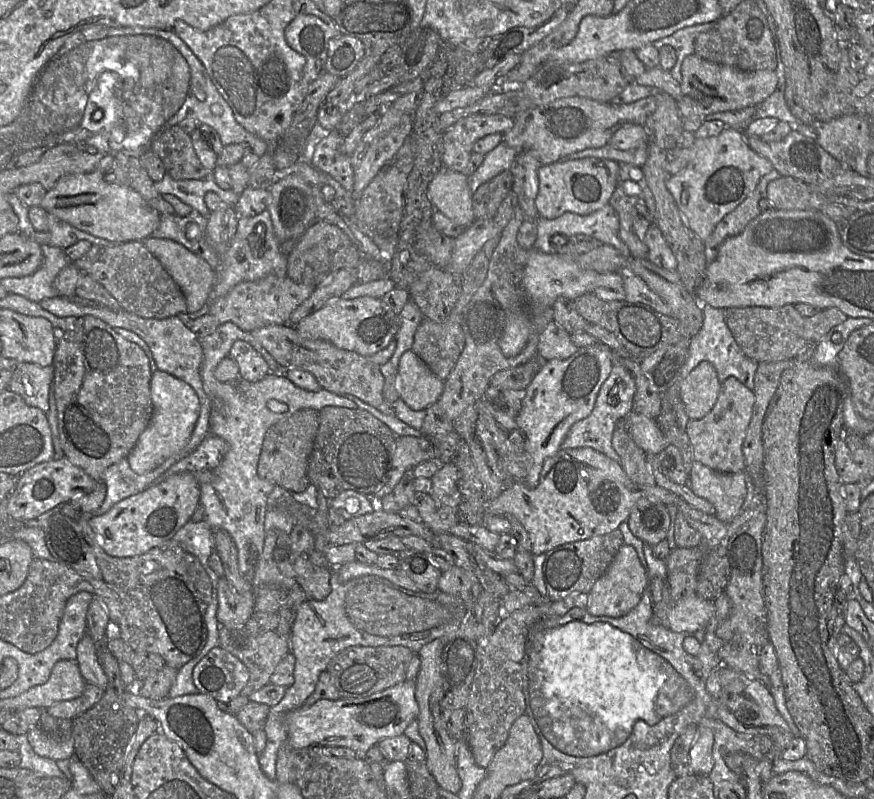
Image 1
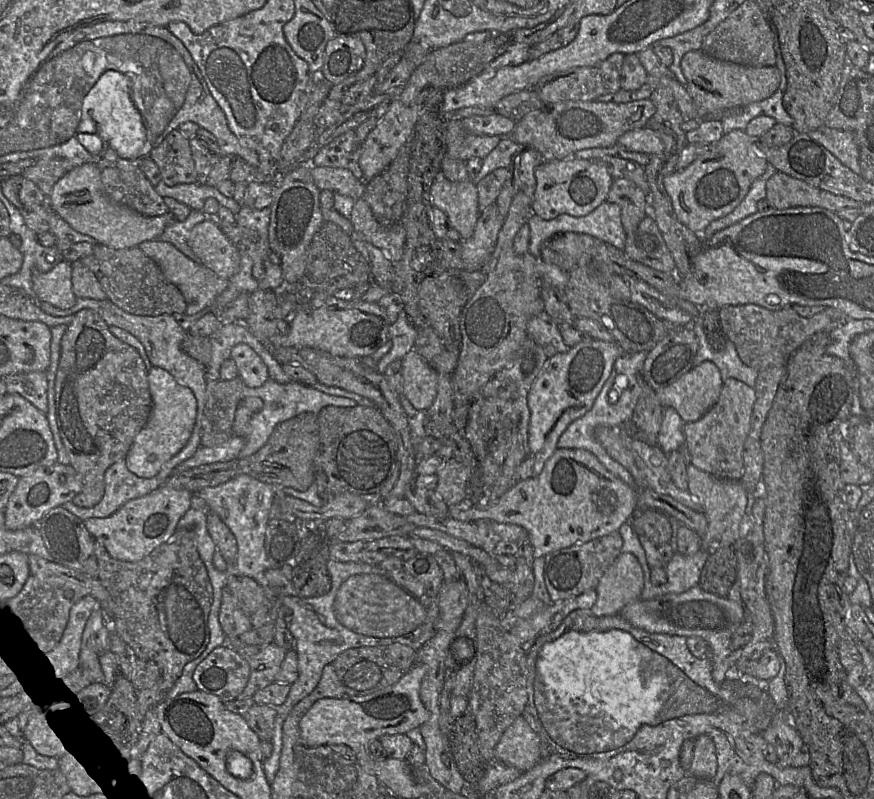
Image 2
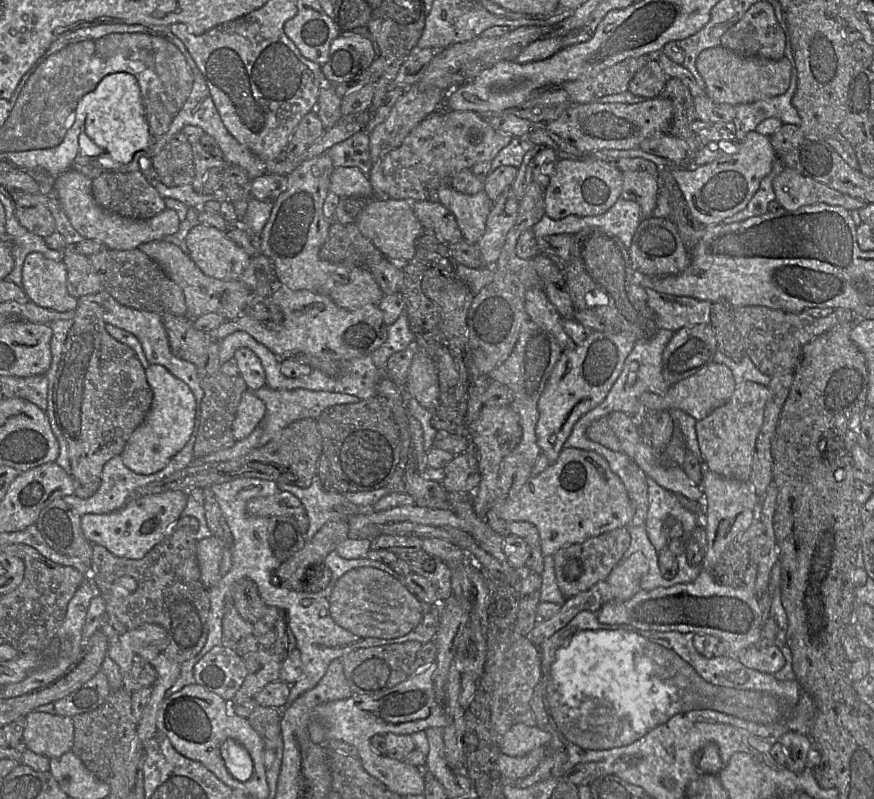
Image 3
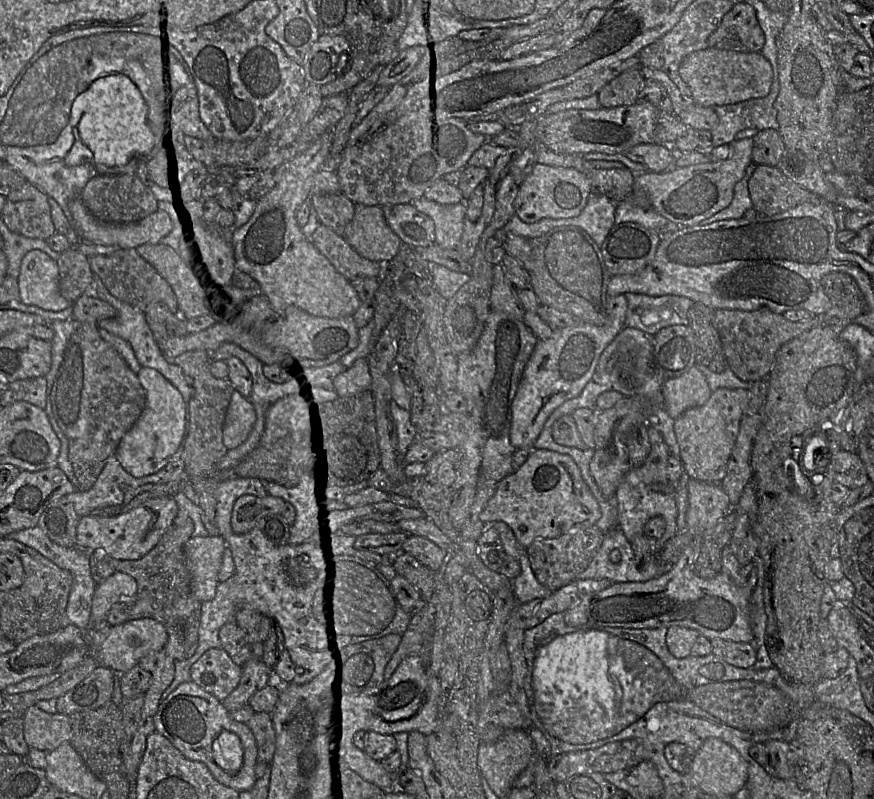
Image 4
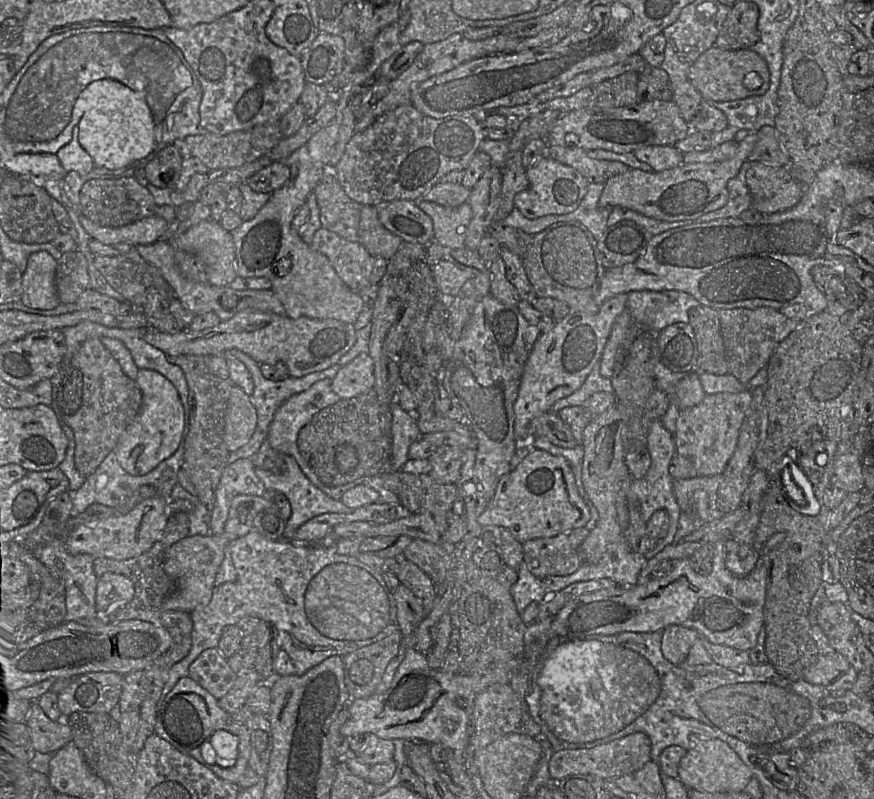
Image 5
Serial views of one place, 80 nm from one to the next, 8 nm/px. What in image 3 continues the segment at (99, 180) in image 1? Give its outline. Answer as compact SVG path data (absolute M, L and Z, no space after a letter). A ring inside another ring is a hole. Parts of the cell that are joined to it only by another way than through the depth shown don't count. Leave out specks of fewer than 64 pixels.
M70 168L55 179L54 194L73 228L85 239L99 242L110 250L135 249L141 244L162 240L179 228L177 213L171 209L148 219L127 218L102 209L93 198L92 180L77 169Z

